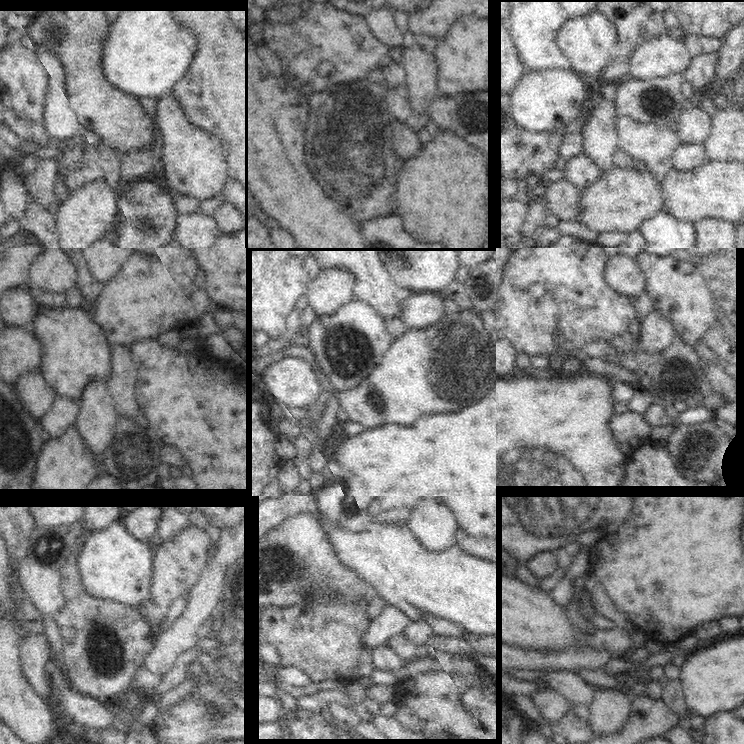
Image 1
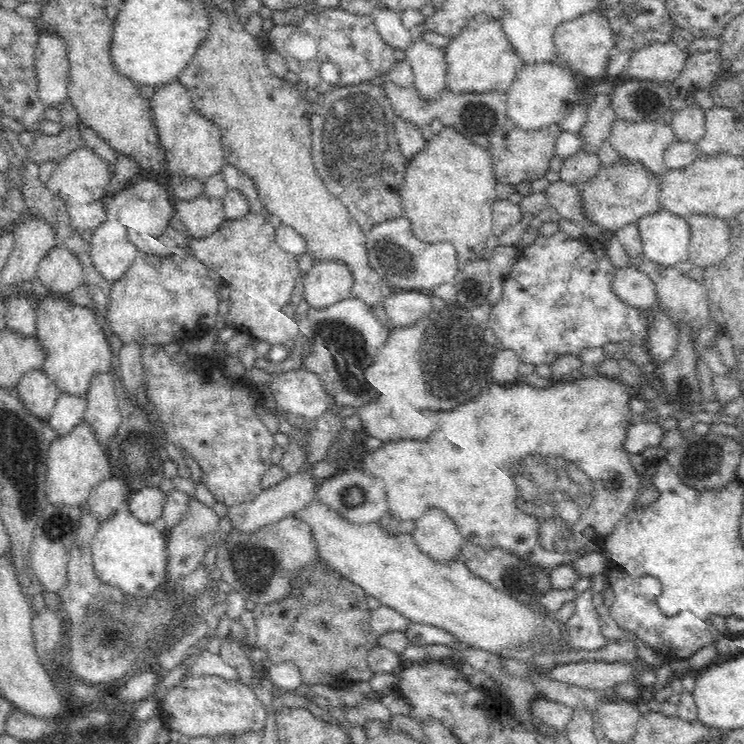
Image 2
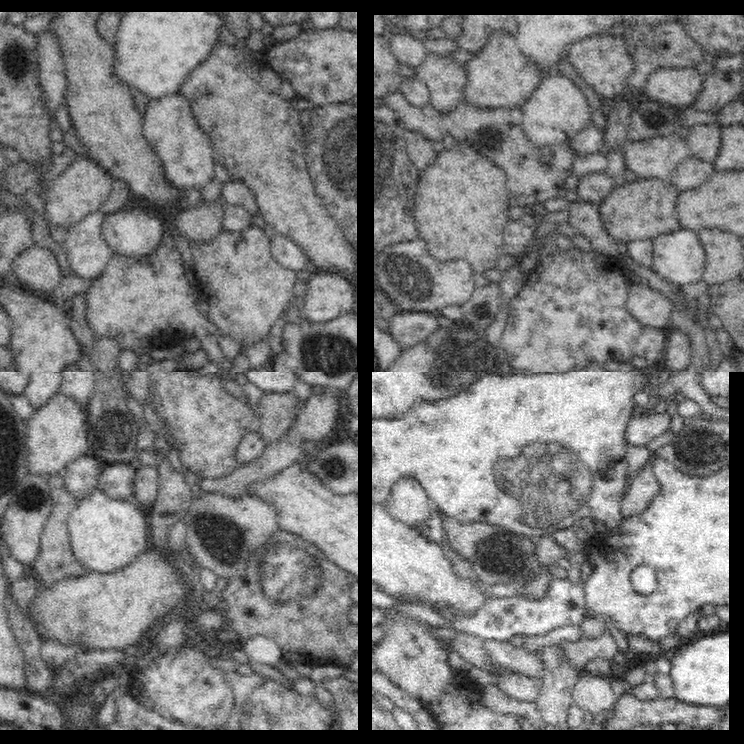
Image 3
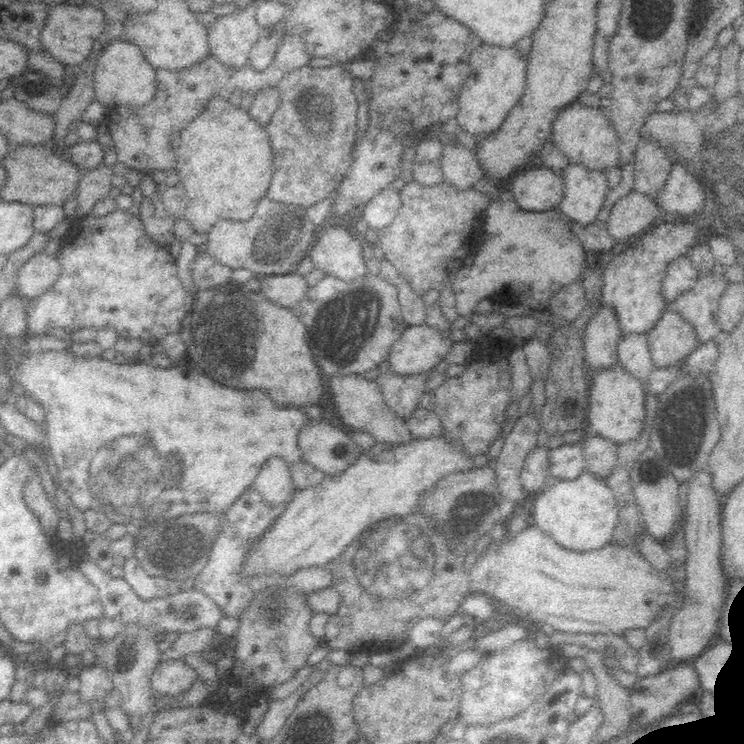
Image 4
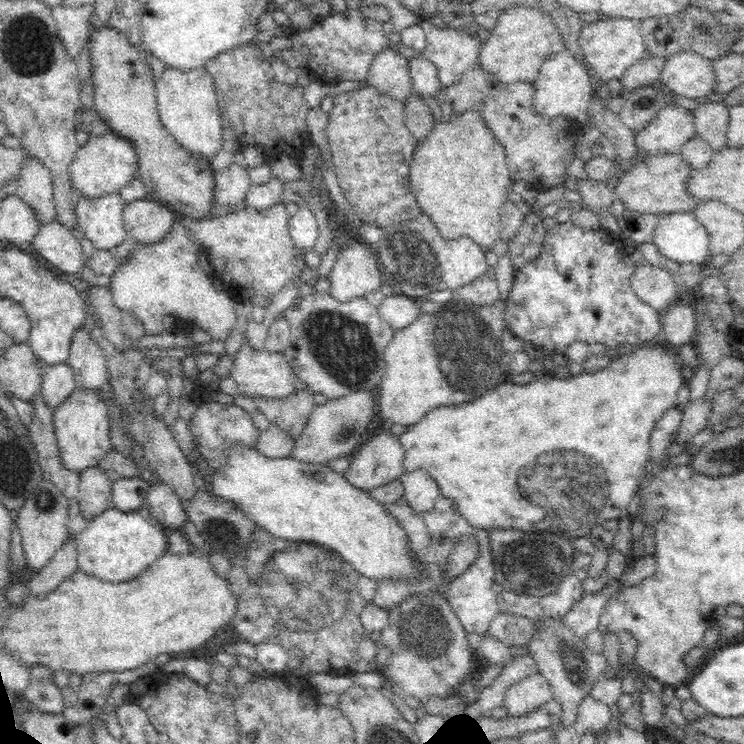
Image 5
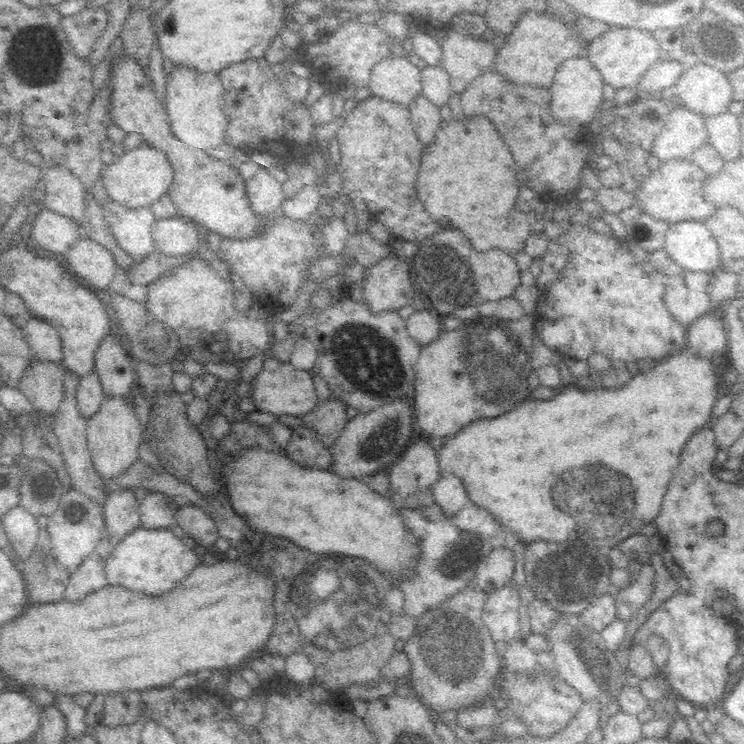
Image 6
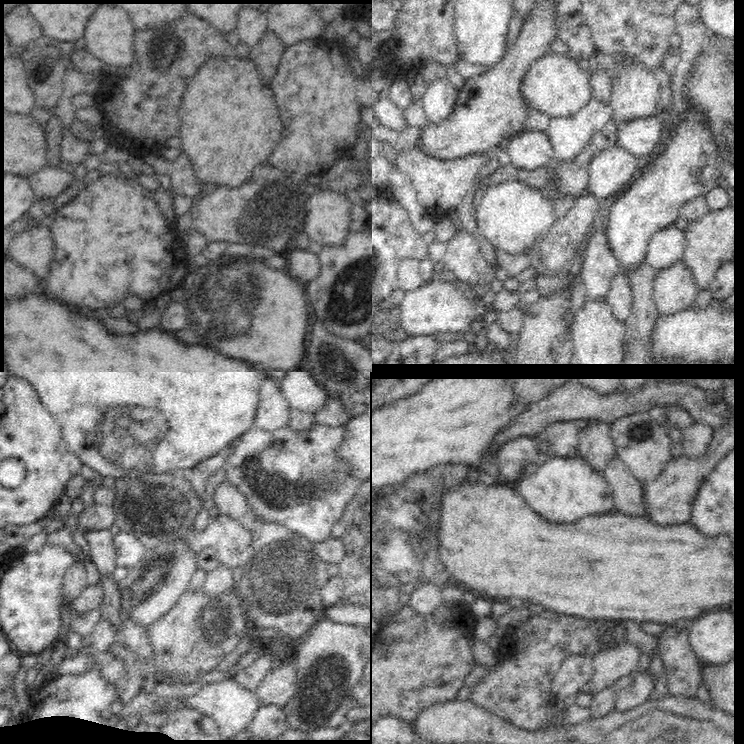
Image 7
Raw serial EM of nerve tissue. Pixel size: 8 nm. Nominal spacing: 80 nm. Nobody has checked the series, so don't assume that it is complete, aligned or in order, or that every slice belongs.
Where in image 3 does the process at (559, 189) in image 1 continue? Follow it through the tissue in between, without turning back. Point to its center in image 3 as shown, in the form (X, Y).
(585, 218)

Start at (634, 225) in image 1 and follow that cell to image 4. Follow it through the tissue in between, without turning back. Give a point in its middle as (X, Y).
(38, 176)

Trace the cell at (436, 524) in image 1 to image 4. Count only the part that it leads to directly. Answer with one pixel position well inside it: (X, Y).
(274, 484)

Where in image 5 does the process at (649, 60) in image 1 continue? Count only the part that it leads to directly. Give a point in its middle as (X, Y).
(687, 74)

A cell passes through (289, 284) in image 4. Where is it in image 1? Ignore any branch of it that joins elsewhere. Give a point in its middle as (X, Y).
(422, 309)

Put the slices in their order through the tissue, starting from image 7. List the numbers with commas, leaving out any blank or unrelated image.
7, 6, 5, 4, 3, 2, 1

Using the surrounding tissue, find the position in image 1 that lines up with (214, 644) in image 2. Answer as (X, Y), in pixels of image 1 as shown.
(206, 657)

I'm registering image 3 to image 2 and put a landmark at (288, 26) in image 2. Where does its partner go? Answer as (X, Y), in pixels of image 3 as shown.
(283, 45)

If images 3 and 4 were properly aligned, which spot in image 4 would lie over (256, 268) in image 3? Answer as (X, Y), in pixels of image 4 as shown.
(416, 228)

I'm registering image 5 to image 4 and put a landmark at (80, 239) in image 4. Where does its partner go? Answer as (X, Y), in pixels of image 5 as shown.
(607, 255)

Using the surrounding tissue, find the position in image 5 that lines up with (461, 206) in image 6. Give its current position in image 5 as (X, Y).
(453, 195)

